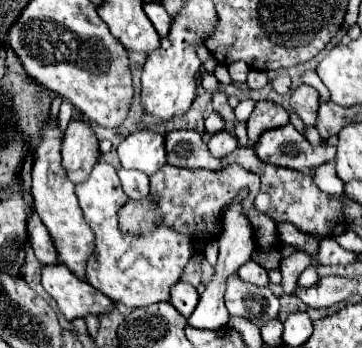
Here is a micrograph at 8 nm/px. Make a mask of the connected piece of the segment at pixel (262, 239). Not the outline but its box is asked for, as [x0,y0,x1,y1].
[118,165,280,253]

